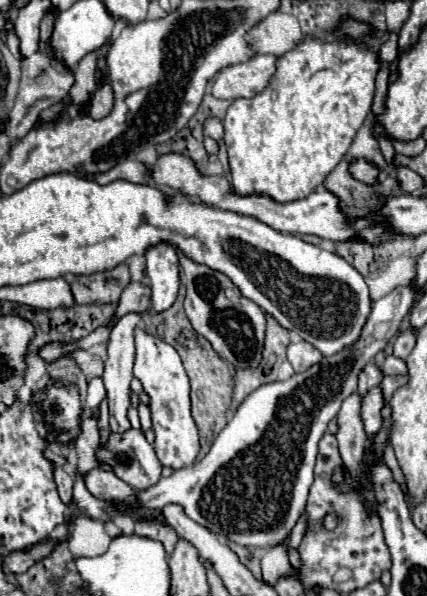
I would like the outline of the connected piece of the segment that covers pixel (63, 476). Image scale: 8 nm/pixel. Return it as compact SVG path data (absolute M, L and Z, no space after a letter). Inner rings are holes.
M72 450L68 455L66 464L54 468L54 482L58 486L58 494L60 494L64 504L70 504L70 500L72 500L76 463L77 455Z

